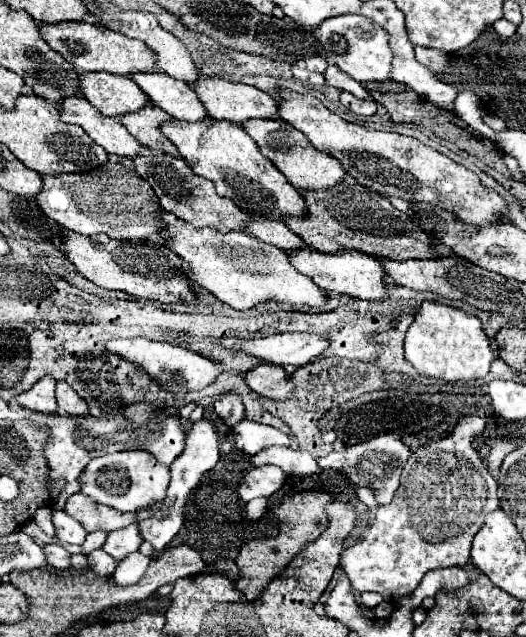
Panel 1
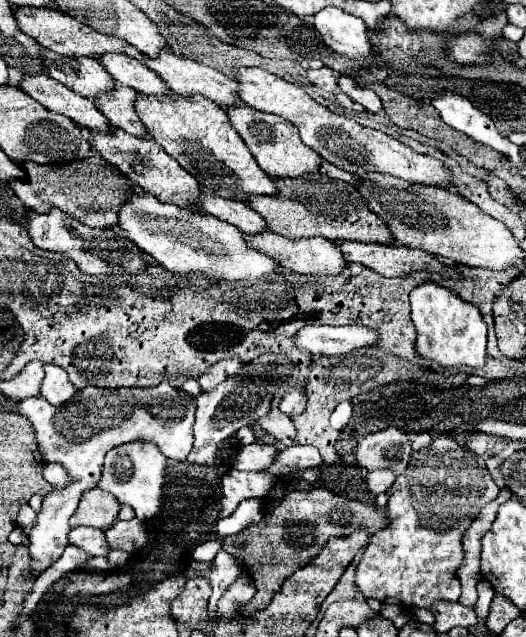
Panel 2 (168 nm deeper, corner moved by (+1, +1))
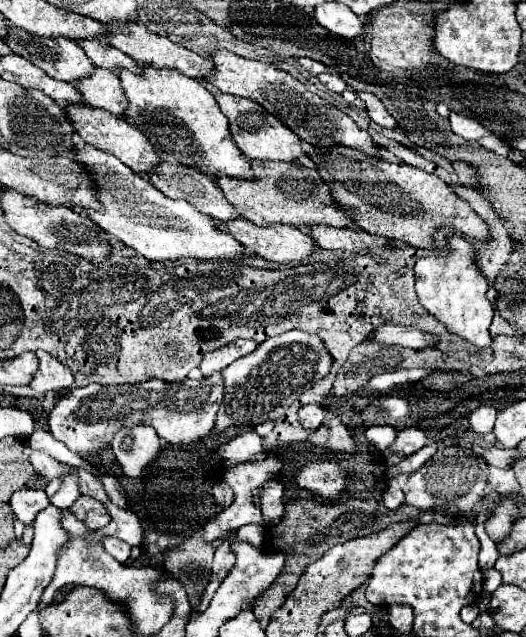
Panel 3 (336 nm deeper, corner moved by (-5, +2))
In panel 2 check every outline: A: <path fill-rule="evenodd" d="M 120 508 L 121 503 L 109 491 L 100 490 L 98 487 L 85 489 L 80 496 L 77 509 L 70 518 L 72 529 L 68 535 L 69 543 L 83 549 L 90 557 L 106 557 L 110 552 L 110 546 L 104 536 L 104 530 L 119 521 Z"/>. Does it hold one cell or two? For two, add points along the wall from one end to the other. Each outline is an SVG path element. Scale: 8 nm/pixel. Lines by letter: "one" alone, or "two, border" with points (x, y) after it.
A: two, border (72, 528), (92, 526), (103, 530)

